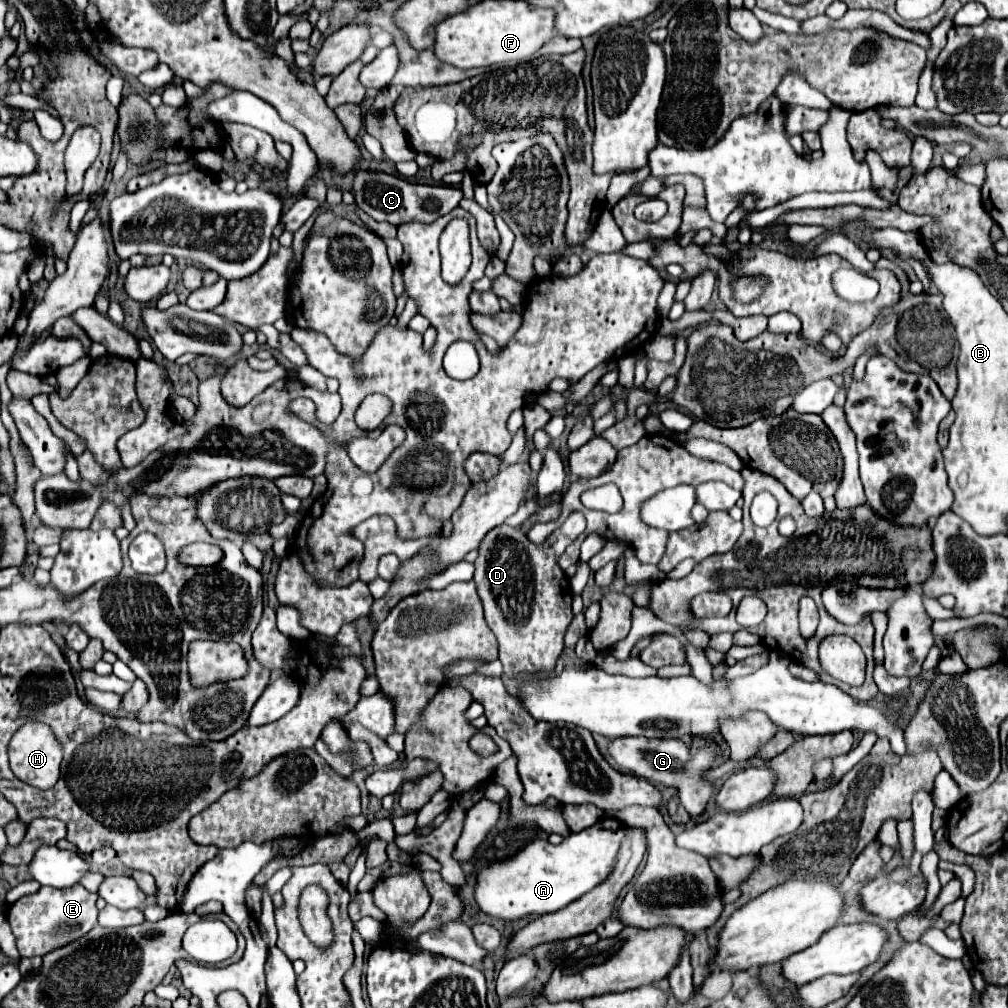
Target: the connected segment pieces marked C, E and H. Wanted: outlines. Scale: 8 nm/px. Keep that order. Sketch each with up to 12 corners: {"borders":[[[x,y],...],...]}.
{"borders":[[[359,169],[355,205],[375,221],[437,221],[459,187]],[[41,887],[7,909],[21,957],[89,933],[97,895]],[[47,725],[11,738],[11,770],[39,789],[57,783],[63,749]]]}

